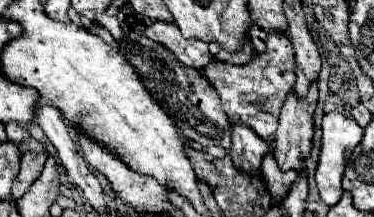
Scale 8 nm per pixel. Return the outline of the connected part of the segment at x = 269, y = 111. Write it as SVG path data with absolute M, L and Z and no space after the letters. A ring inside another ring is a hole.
M275 31L271 37L267 37L265 53L255 55L253 61L243 67L225 65L213 59L203 71L209 83L219 93L229 119L235 125L251 127L261 139L271 143L275 139L275 129L279 123L283 101L295 85L295 53L287 35Z

